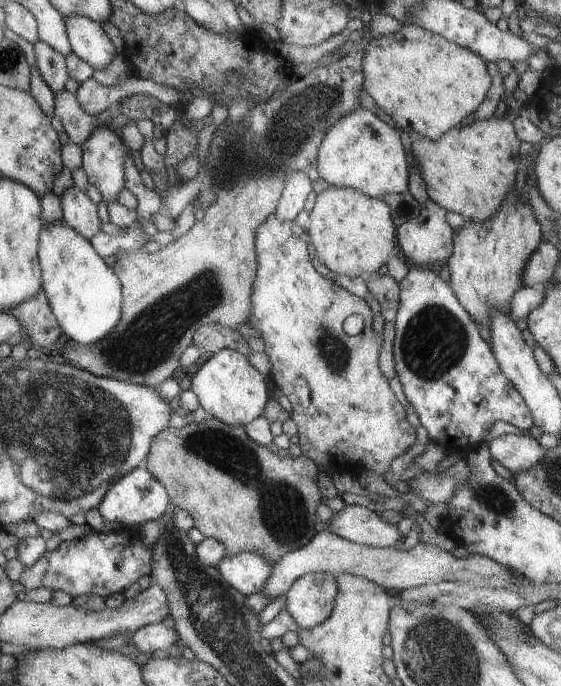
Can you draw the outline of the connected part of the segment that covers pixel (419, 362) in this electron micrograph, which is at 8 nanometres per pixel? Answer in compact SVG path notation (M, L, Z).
M418 266L404 276L399 282L401 296L395 319L393 352L397 376L422 426L430 434L431 440L448 452L469 452L478 448L486 431L499 421L529 432L535 426L530 408L500 369L491 346L480 336L476 323L471 320L449 284L444 282L438 273L437 268Z

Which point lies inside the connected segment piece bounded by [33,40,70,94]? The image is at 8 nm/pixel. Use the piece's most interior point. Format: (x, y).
(51, 64)

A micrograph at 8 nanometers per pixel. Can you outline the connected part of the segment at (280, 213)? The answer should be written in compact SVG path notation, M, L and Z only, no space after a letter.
M297 171L288 176L274 212L275 216L282 221L294 221L303 210L312 190L312 182L306 171Z

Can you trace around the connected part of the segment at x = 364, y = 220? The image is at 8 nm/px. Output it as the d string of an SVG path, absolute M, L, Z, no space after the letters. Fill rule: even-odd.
M329 186L316 196L307 221L308 234L319 260L332 272L348 277L366 277L386 265L396 247L390 208L382 199L368 197L352 188Z

